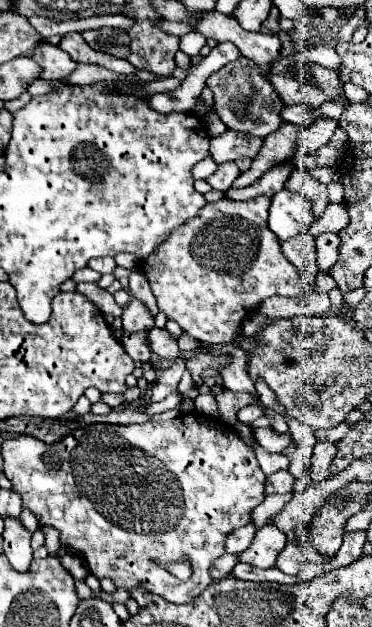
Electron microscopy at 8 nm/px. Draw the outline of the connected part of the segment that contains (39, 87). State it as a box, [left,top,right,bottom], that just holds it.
[28,79,52,95]

